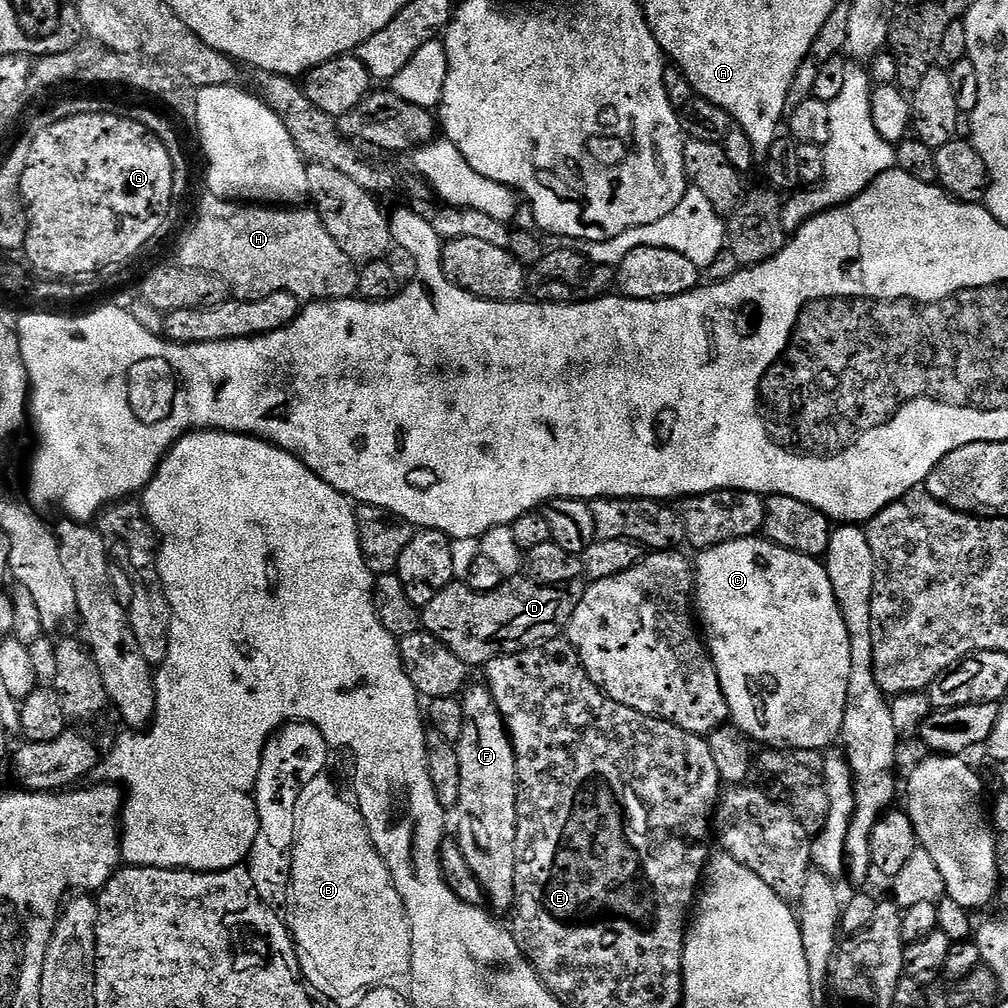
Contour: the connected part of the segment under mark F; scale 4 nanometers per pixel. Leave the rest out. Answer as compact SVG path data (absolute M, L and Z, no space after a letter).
M483 683L474 684L463 693L460 700L462 734L454 744L461 770L461 794L454 809L456 832L460 835L461 854L468 856L472 852L472 860L476 863L472 868L472 876L480 883L481 890L488 895L488 900L492 903L493 908L491 911L493 913L508 912L512 908L512 903L517 903L518 900L516 894L516 877L518 875L518 869L516 869L516 860L518 861L516 846L516 755L512 749L512 740L508 737L508 727L504 725L504 719L490 694L490 690Z

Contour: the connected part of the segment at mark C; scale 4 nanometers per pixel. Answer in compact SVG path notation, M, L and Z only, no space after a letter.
M767 538L731 540L713 548L703 549L694 560L694 608L698 620L704 623L707 655L712 657L724 697L728 703L730 720L746 737L755 739L763 746L773 749L791 750L801 748L808 752L811 748L825 750L837 743L844 730L844 712L848 708L848 683L850 682L850 638L846 634L846 622L836 601L834 586L828 577L827 567L817 557L806 556L776 545Z

